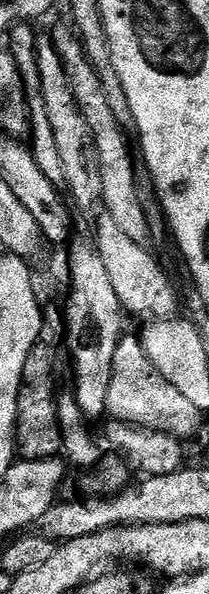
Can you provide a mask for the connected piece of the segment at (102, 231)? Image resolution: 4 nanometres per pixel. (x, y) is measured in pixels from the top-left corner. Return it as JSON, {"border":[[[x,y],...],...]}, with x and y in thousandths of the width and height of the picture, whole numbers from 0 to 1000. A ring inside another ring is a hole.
{"border":[[[517,362],[455,384],[464,428],[483,433],[493,449],[512,449],[512,463],[550,483],[550,497],[569,497],[569,510],[603,529],[694,534],[713,540],[799,540],[852,532],[847,493],[828,476],[789,461],[789,453],[727,433],[699,414],[646,409]]]}

